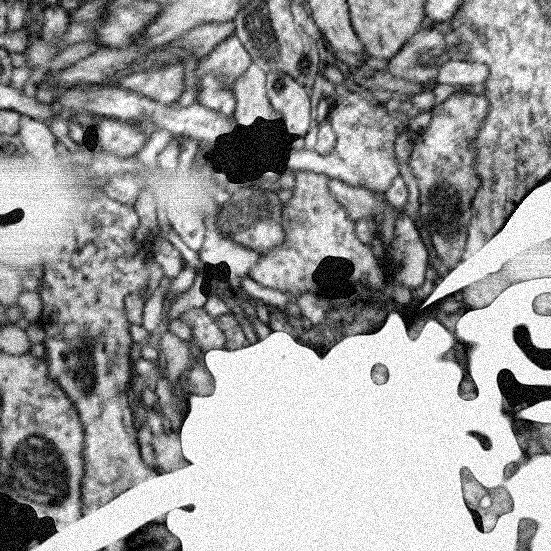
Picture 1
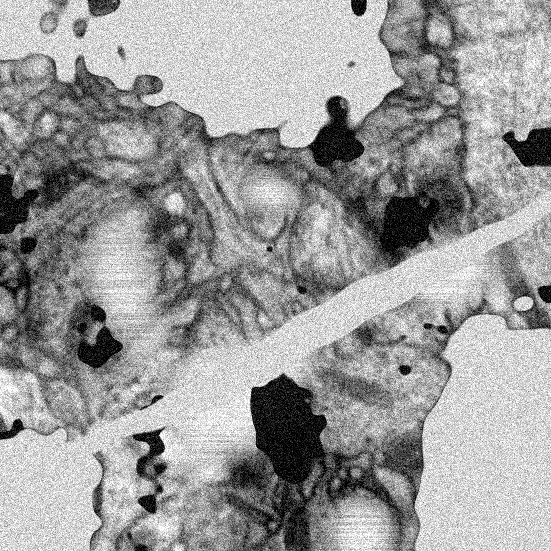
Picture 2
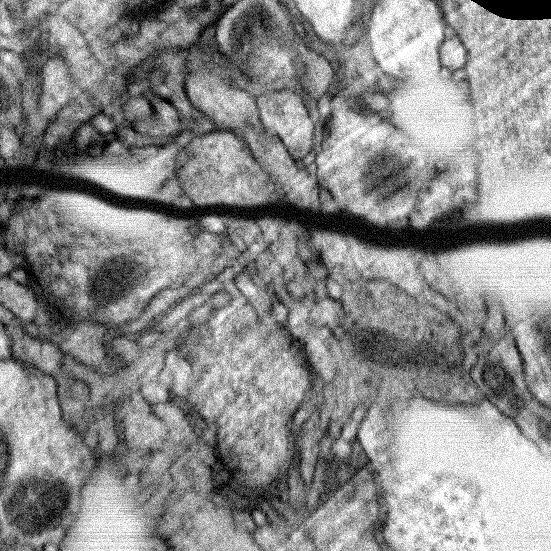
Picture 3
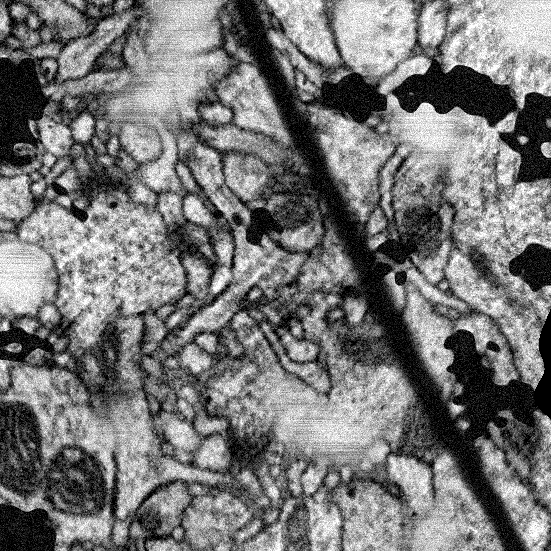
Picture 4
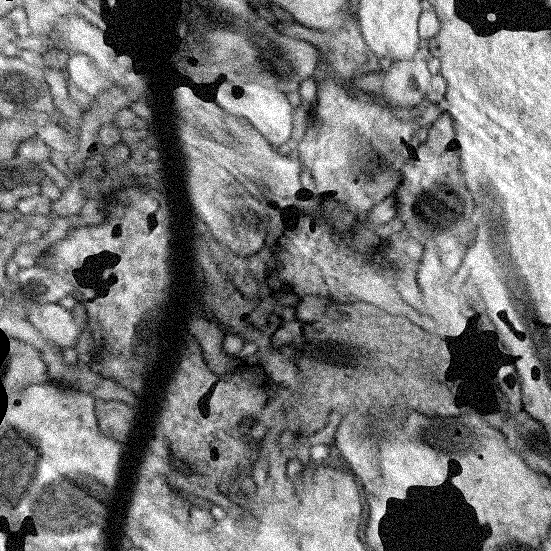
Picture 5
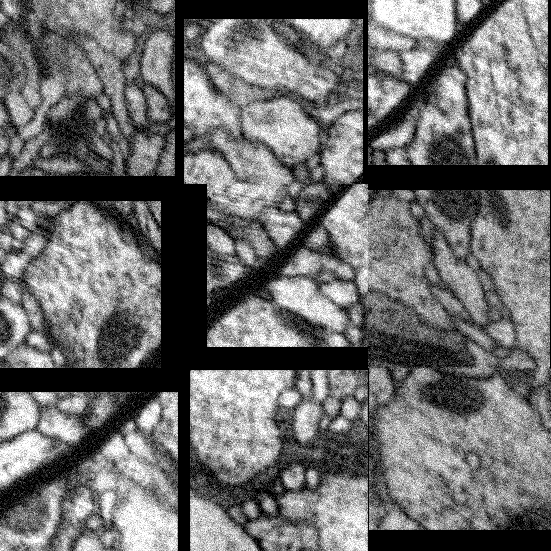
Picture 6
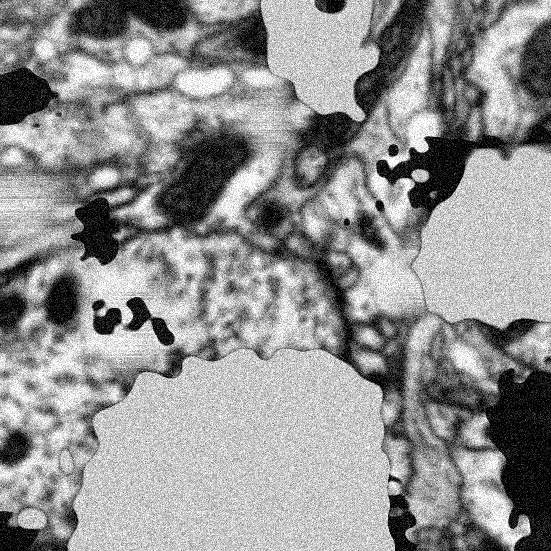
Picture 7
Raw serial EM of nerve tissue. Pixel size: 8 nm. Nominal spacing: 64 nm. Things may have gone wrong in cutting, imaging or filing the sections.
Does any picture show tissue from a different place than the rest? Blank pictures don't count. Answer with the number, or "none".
7

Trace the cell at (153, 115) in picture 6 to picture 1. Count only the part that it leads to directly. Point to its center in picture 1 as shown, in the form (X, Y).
(164, 80)

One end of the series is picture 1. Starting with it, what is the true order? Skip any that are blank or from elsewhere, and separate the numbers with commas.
1, 4, 2, 5, 3, 6

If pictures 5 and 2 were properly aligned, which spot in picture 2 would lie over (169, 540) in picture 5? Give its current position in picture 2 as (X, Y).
(228, 550)

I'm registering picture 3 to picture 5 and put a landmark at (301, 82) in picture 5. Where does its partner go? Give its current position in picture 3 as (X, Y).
(319, 98)

